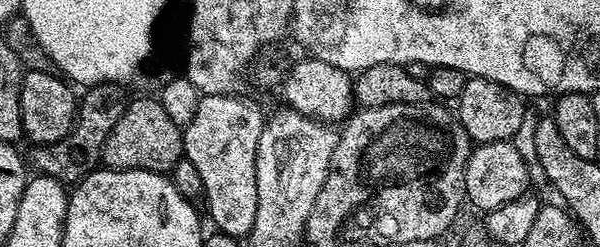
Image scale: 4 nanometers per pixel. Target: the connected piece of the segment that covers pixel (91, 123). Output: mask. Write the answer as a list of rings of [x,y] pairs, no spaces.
[[[122,83],[117,84],[92,84],[86,89],[87,92],[82,93],[81,99],[77,104],[77,115],[75,118],[75,126],[71,129],[71,133],[65,138],[61,138],[61,142],[53,142],[52,144],[40,144],[32,147],[31,160],[29,156],[29,164],[32,169],[40,176],[48,176],[54,180],[62,180],[64,185],[71,186],[76,182],[88,176],[91,172],[96,171],[100,167],[103,159],[103,147],[105,146],[105,138],[109,138],[109,130],[113,130],[113,126],[117,126],[117,118],[121,118],[121,114],[125,114],[129,103],[129,95]]]

